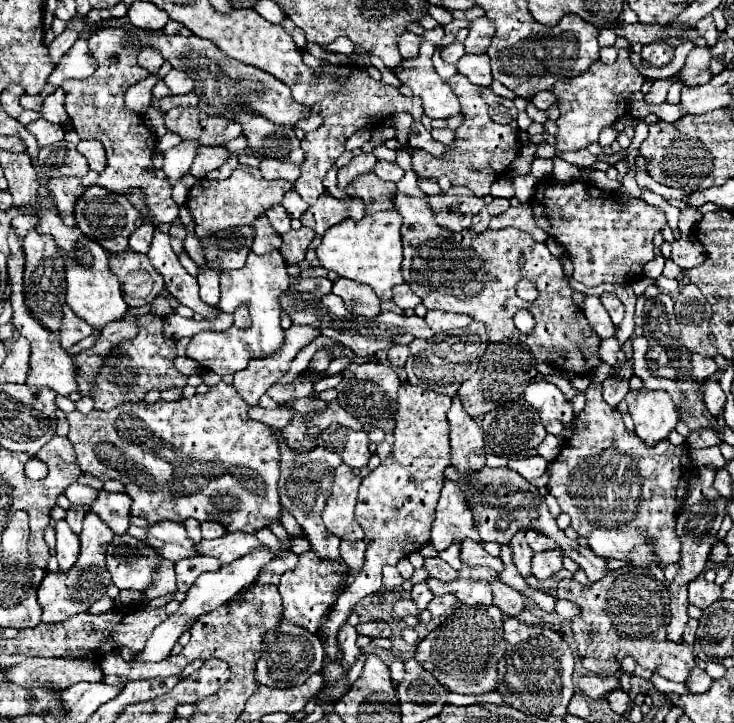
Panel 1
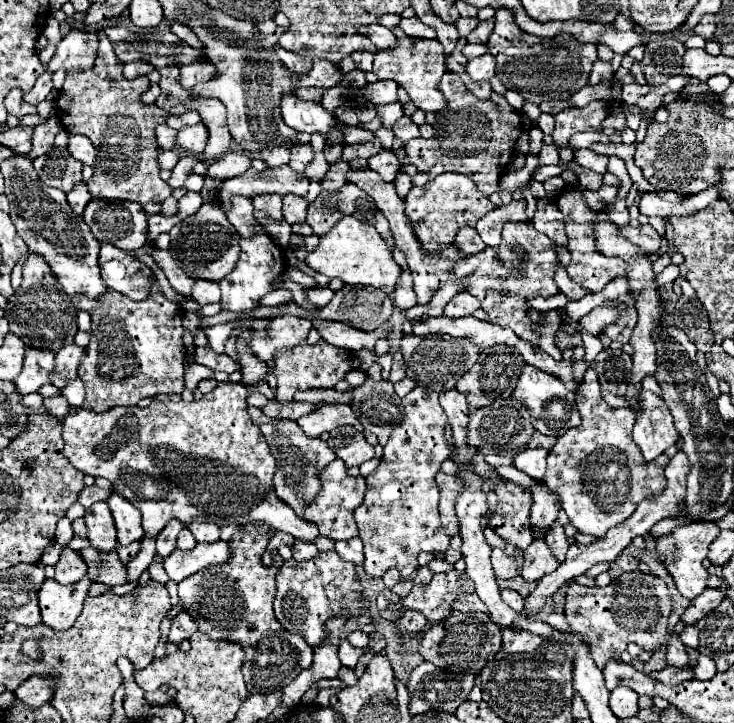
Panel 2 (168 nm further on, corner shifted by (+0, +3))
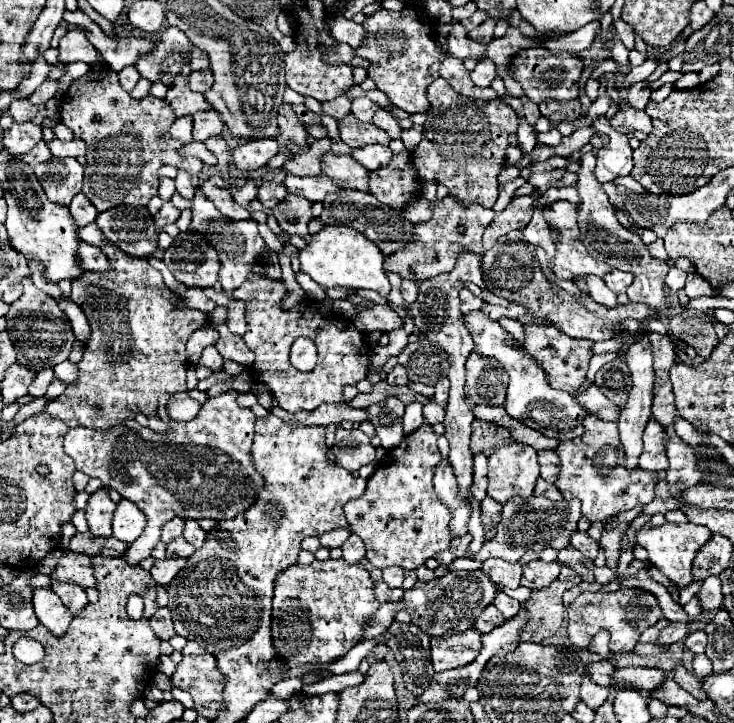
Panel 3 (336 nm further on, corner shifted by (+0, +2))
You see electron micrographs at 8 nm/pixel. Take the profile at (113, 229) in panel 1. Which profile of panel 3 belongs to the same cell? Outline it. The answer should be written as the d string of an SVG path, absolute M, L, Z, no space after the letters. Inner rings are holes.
M110 208L98 214L98 230L122 252L148 258L156 250L156 228L146 208Z

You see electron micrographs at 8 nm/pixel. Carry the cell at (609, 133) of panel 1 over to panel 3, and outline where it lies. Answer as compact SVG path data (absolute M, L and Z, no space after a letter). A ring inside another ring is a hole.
M550 128L548 132L538 134L538 142L548 144L548 146L558 146L558 144L562 142L562 134L560 134L556 128Z

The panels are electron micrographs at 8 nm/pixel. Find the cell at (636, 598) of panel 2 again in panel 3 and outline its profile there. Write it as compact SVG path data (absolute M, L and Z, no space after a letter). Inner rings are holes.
M620 588L616 592L582 592L568 606L568 638L576 648L588 648L592 638L600 630L610 632L612 652L634 650L634 640L644 632L644 628L654 626L662 618L662 610L652 592L640 588Z

